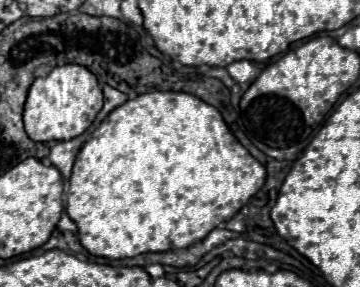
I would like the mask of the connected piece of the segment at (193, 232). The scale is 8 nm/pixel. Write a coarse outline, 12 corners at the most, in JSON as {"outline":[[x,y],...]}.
{"outline":[[153,91],[75,159],[91,255],[205,239],[265,167],[215,107]]}

